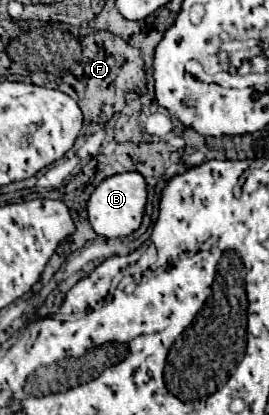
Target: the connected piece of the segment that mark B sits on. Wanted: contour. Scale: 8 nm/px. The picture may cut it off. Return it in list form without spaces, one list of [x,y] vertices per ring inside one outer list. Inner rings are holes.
[[[118,173],[104,179],[88,199],[88,219],[92,229],[102,237],[126,237],[134,233],[144,215],[146,183],[140,173]]]

